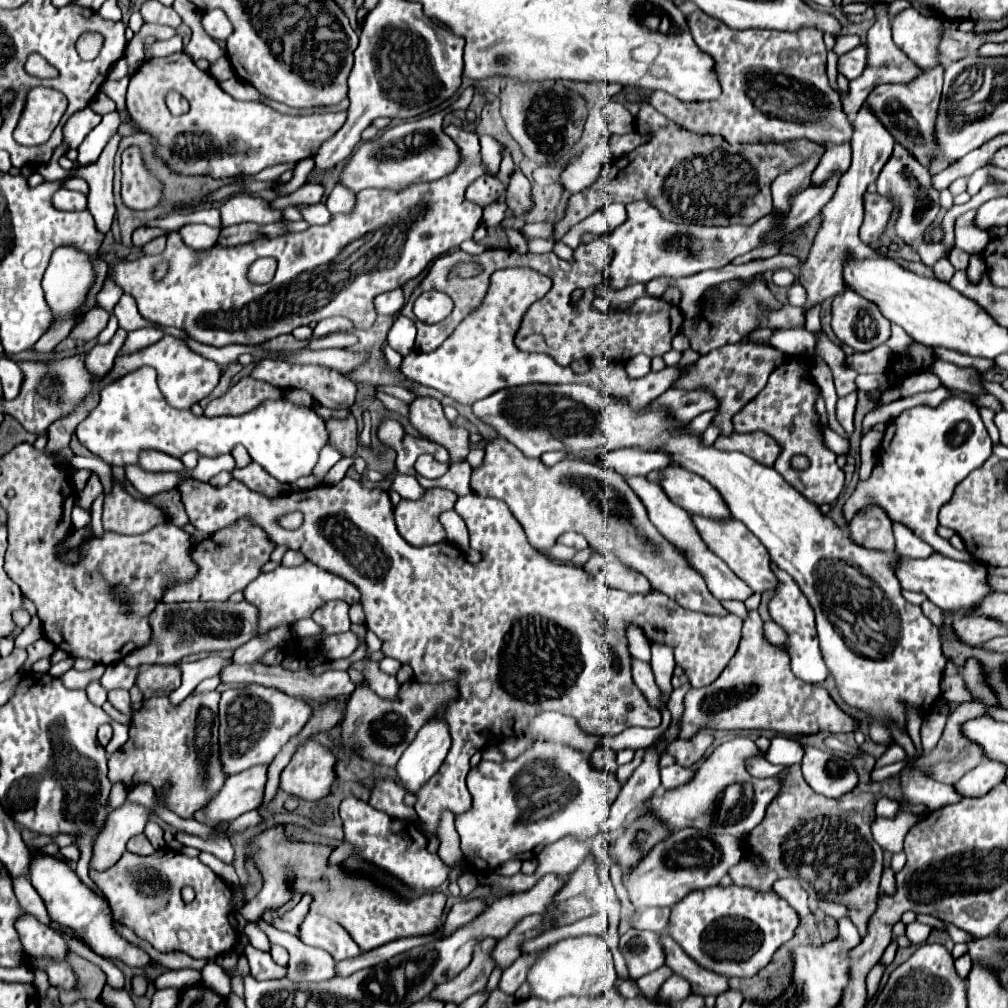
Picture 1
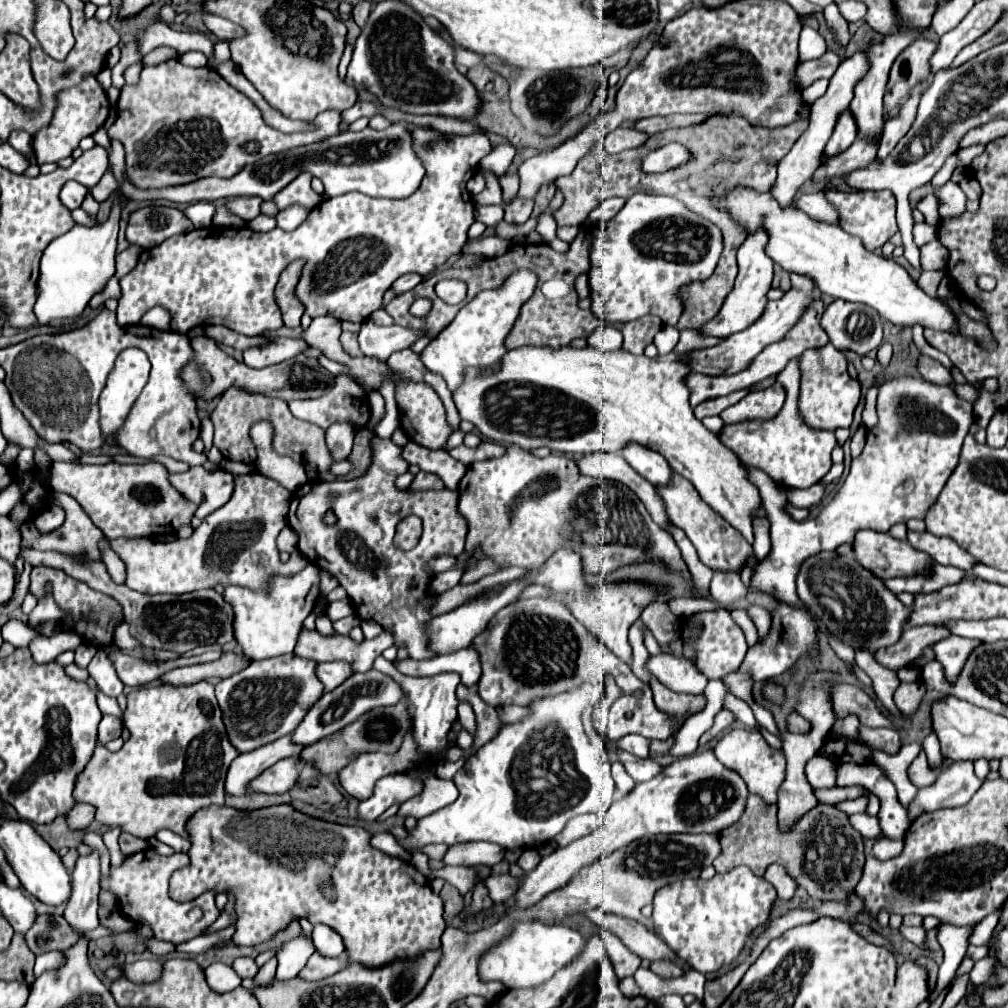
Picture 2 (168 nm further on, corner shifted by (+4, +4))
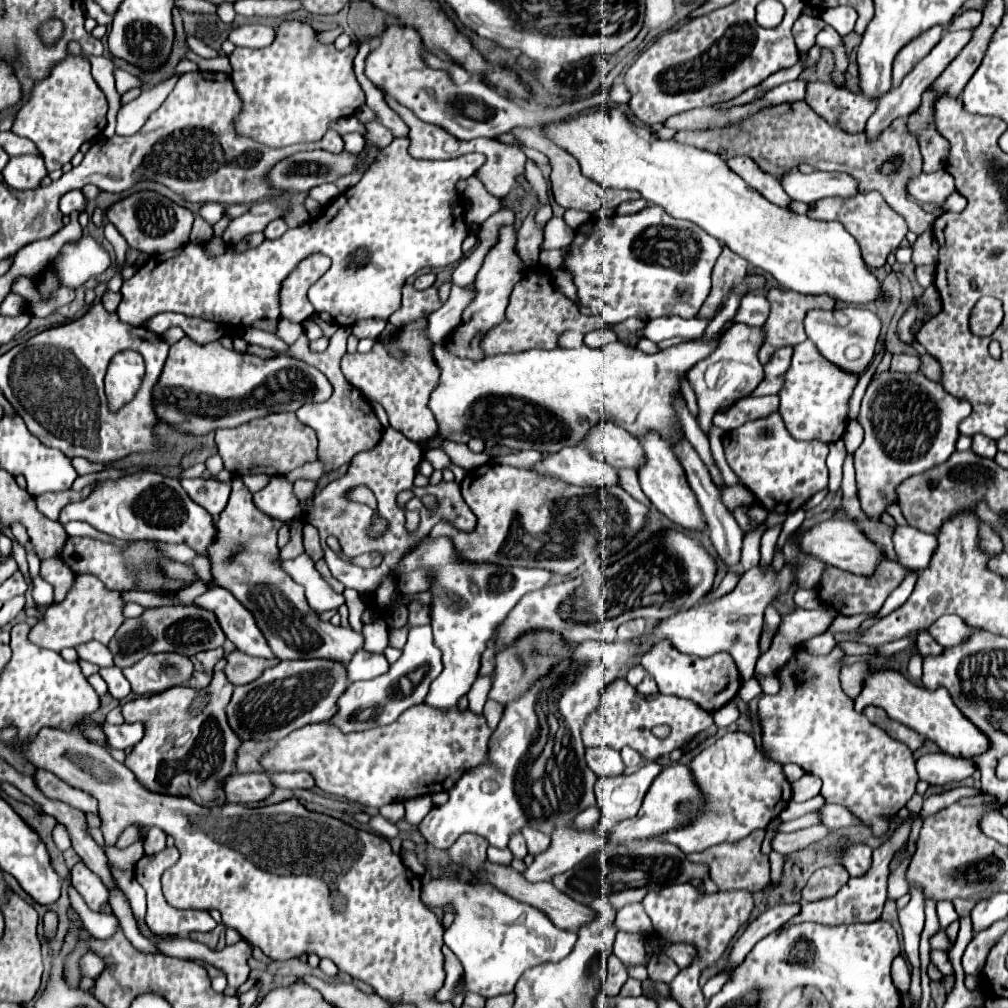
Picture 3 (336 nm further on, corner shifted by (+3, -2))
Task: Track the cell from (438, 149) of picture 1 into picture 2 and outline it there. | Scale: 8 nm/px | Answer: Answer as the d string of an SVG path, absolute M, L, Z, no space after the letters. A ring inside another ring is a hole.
M392 122L386 130L364 128L360 132L340 132L324 142L292 148L288 152L270 154L256 164L242 168L232 178L200 178L180 186L140 190L124 184L122 192L134 200L170 200L170 202L200 202L200 200L220 200L234 196L260 196L262 200L272 200L284 186L288 186L300 172L312 172L320 178L326 188L326 196L340 196L346 192L362 192L376 198L408 198L414 194L426 176L424 164L414 150L412 132L400 122Z

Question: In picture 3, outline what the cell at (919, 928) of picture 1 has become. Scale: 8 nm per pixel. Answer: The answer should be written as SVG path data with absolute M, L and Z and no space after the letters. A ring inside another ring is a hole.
M947 900L937 902L937 914L939 914L939 922L941 922L941 928L943 928L943 930L945 930L951 922L955 922L955 920L959 918L957 912L955 912L955 908L953 908L953 904L947 902Z

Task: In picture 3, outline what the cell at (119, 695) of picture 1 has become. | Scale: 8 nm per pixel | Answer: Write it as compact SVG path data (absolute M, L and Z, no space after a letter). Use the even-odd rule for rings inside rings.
M109 666L109 668L101 668L99 670L101 678L107 682L109 686L109 694L117 700L123 700L129 692L131 692L131 686L129 686L129 680L123 676L121 668L117 666Z

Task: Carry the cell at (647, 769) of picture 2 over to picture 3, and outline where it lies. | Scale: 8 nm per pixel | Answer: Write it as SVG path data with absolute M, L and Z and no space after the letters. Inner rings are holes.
M609 746L587 748L587 750L585 750L585 760L587 760L587 766L589 766L599 778L617 776L617 774L623 774L623 770L625 770L619 752L613 750L613 748L609 748Z

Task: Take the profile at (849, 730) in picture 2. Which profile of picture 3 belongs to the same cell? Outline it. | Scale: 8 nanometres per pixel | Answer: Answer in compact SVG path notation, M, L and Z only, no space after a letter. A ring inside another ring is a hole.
M877 670L865 676L863 688L855 698L855 710L863 712L865 706L883 708L891 720L897 720L917 730L921 736L935 742L947 754L971 758L989 748L989 740L959 712L959 708L953 704L949 692L943 686L939 686L937 690L927 690L919 684L913 684L897 670Z

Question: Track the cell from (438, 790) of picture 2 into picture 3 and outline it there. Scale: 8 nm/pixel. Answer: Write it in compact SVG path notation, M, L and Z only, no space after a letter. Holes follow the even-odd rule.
M387 804L387 806L379 808L379 814L383 818L387 818L389 822L397 822L405 816L405 808L403 808L403 804Z

